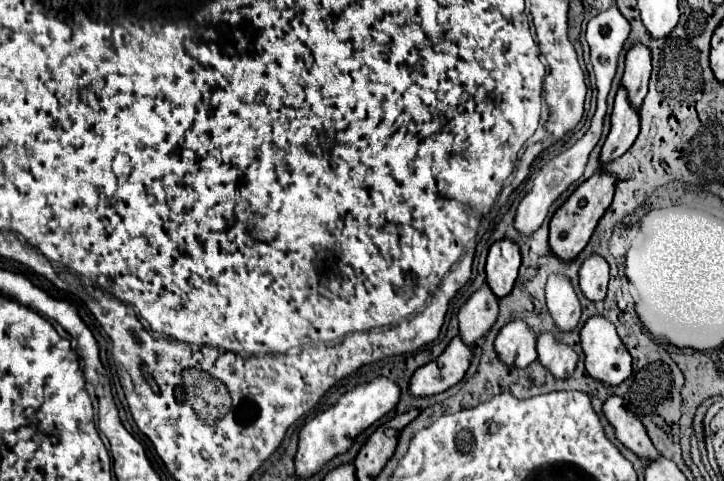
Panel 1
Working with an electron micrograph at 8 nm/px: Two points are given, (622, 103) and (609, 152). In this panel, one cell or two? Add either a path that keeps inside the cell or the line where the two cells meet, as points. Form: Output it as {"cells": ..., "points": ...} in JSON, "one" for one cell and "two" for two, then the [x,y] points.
{"cells":"one","points":[[612,140]]}

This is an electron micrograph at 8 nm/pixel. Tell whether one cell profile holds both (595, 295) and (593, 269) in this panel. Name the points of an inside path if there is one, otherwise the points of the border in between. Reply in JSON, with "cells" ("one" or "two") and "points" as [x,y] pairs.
{"cells":"one","points":[[588,282]]}

